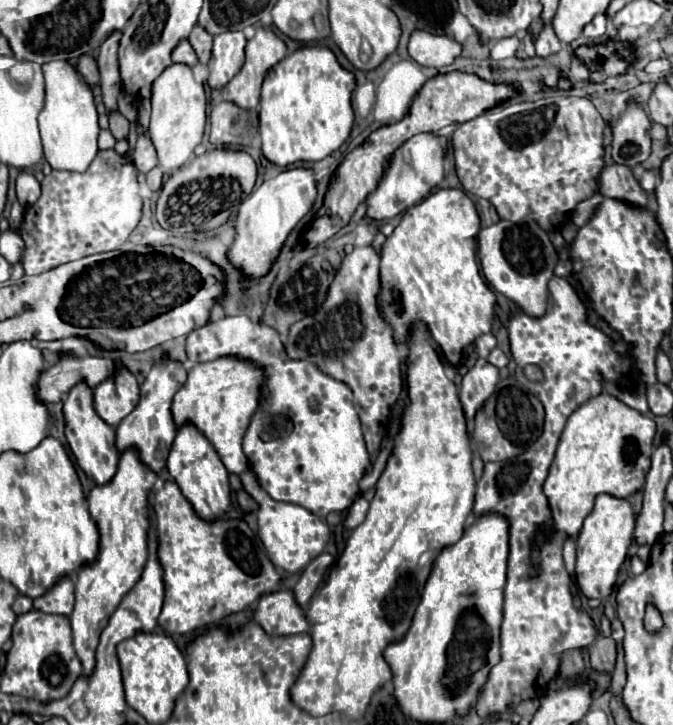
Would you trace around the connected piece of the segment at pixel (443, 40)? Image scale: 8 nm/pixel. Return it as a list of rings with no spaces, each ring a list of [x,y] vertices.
[[[414,30],[408,42],[408,54],[420,66],[442,68],[452,64],[462,54],[462,44],[446,34]]]

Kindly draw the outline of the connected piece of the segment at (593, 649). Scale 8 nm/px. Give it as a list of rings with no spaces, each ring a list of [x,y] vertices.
[[[600,636],[592,646],[590,646],[590,664],[594,670],[602,672],[602,664],[606,660],[606,668],[614,666],[616,660],[616,644],[608,636]]]

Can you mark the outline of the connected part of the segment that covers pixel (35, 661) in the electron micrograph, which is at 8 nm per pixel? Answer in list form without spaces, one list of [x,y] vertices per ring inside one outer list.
[[[30,610],[16,618],[12,628],[12,648],[8,652],[6,670],[2,676],[2,692],[50,702],[64,698],[80,674],[82,664],[72,646],[72,628],[68,616],[48,616],[44,612]]]

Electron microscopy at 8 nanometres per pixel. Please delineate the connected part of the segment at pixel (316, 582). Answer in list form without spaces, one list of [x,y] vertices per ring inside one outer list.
[[[322,552],[316,560],[312,560],[312,562],[304,568],[298,584],[294,586],[296,600],[298,600],[298,604],[300,604],[302,608],[306,608],[306,606],[310,604],[310,598],[314,596],[316,588],[320,586],[322,578],[324,578],[326,570],[332,566],[332,562],[334,562],[334,556],[328,554],[328,552]]]

